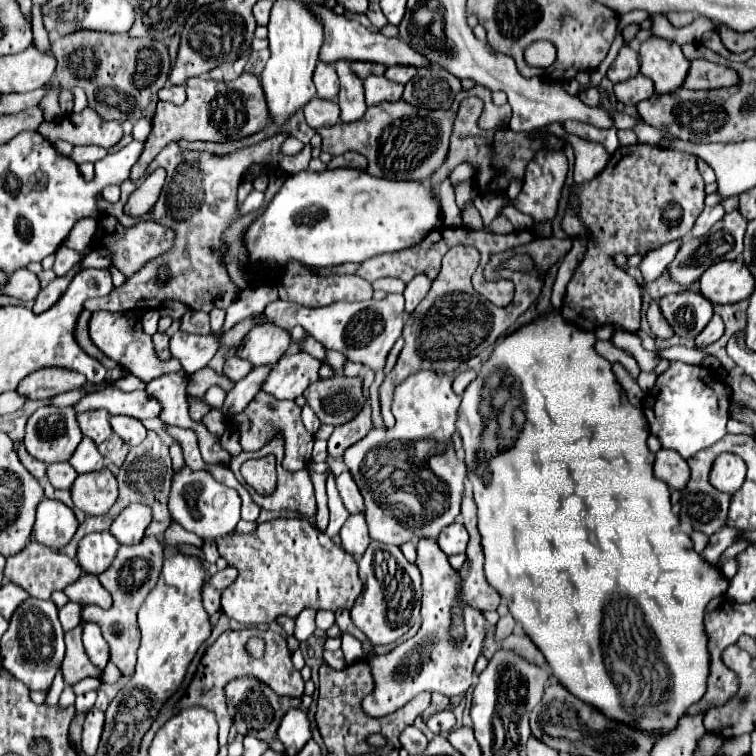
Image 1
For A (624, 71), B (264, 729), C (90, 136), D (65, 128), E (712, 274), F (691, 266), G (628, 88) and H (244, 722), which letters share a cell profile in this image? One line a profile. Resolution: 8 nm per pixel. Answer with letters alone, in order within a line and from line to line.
A
B H
C D
E
F
G

